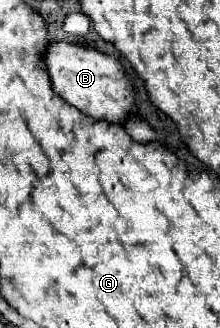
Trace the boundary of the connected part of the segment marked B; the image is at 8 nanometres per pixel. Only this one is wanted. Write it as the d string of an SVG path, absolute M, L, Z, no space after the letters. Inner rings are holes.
M51 40L45 46L43 64L51 78L53 92L59 92L59 96L65 102L79 108L83 114L89 114L91 118L105 120L105 122L123 124L125 116L137 112L133 106L133 86L115 58L101 54L95 48L77 46L65 40L61 42Z

